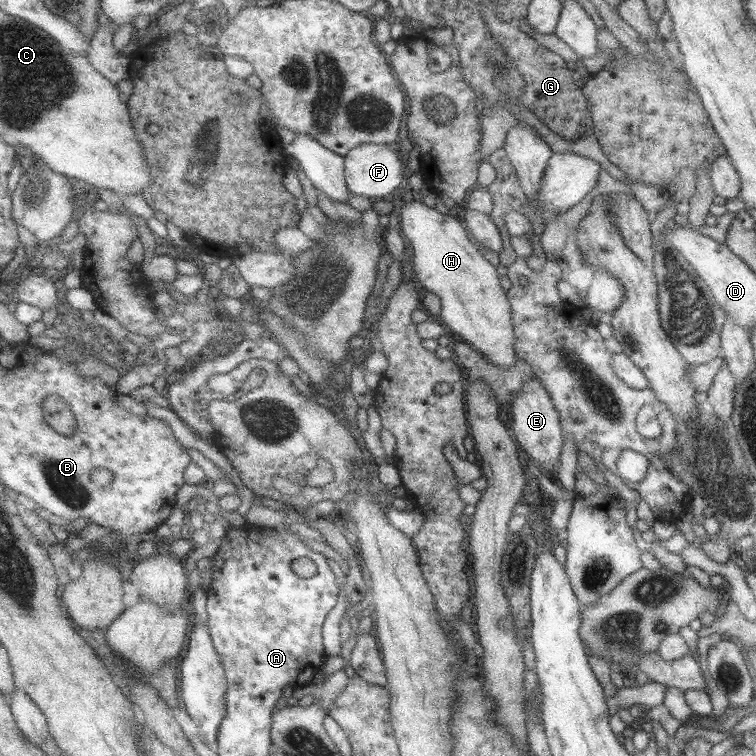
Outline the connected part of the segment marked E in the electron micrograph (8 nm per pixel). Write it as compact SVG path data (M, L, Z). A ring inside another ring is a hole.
M537 376L525 380L523 389L519 391L519 395L515 397L512 404L514 419L512 430L518 444L526 451L531 460L552 474L552 469L558 464L564 436L561 418L559 418L558 410L555 410L550 394L547 386L543 385L543 381L539 381Z

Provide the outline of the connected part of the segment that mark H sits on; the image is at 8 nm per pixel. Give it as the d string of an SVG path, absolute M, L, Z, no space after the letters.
M419 198L402 206L399 218L401 233L412 247L416 280L427 292L441 297L440 318L493 364L501 368L516 367L517 334L508 291L501 286L496 266L481 254L465 222L442 214Z

